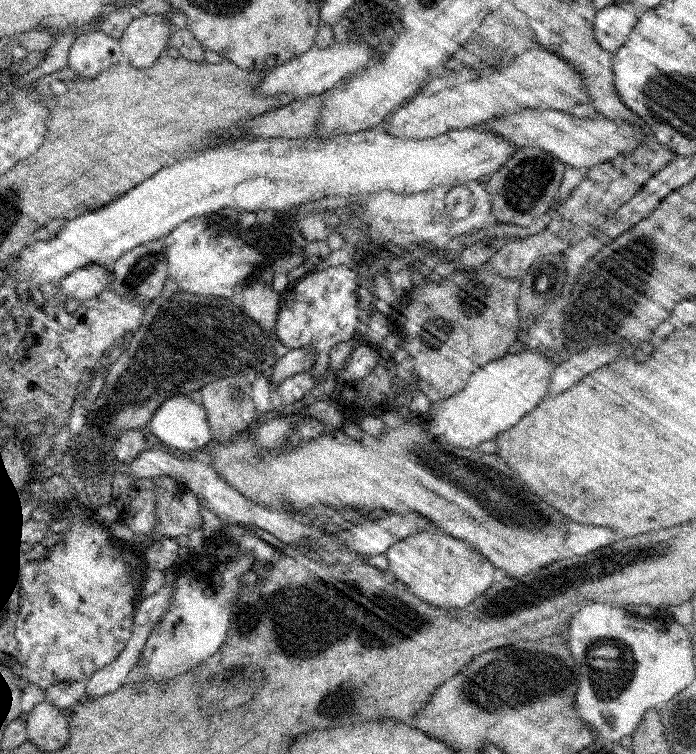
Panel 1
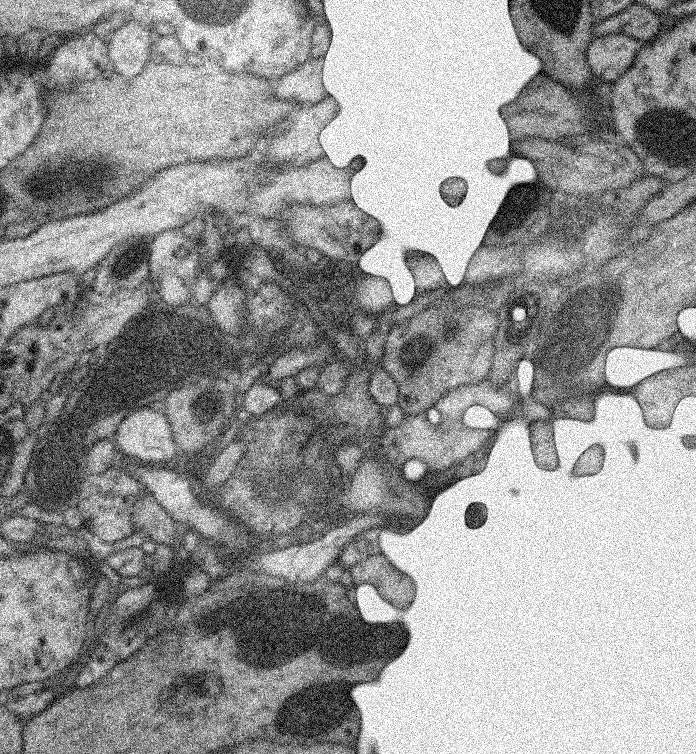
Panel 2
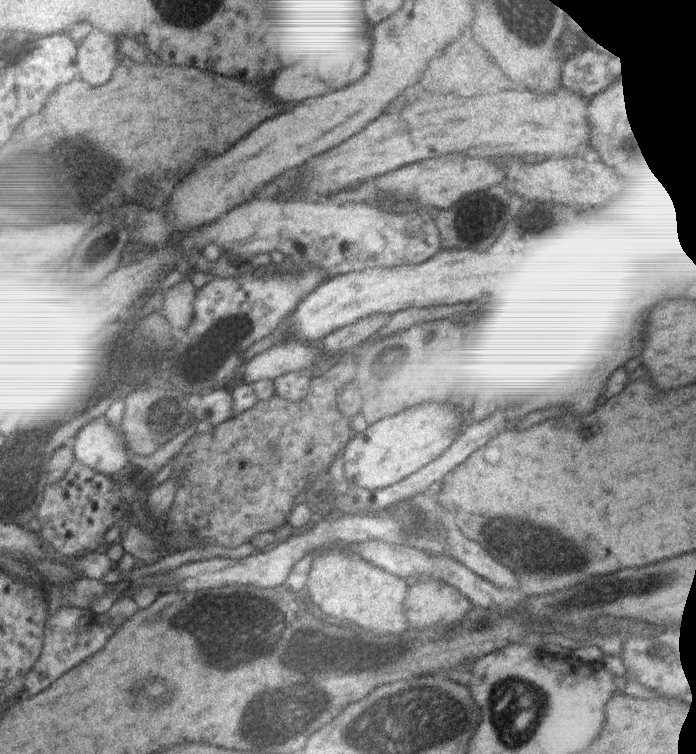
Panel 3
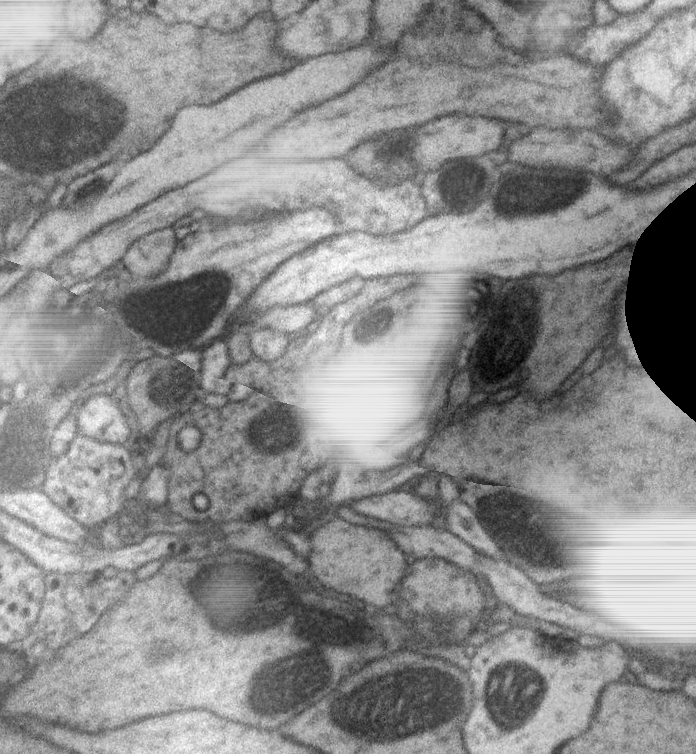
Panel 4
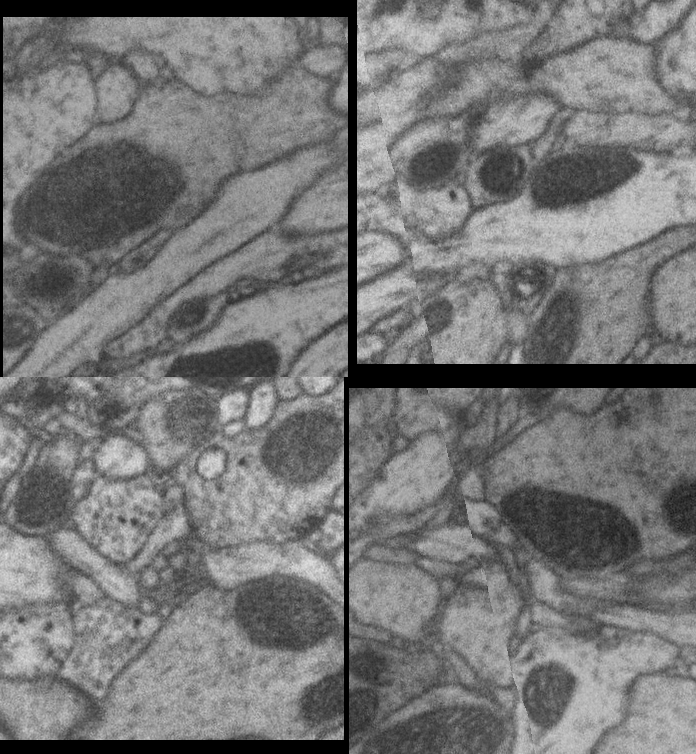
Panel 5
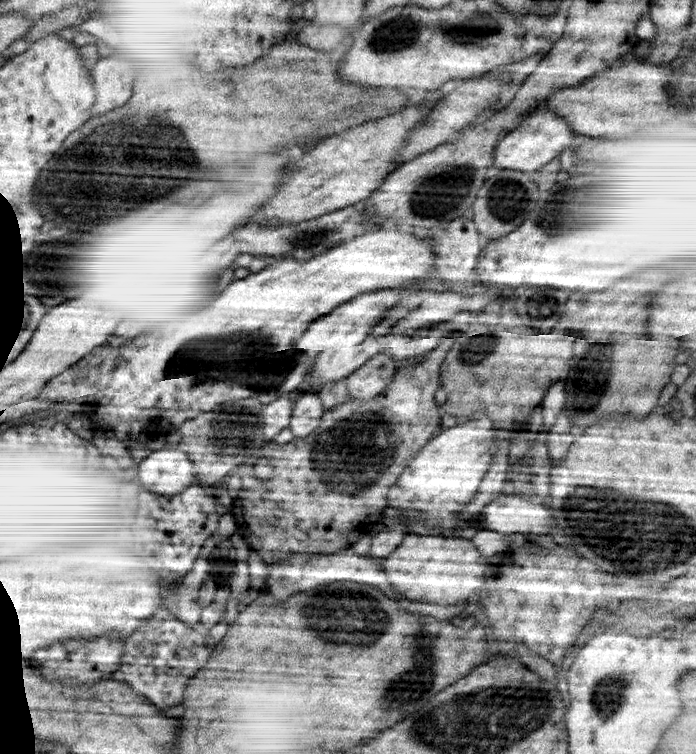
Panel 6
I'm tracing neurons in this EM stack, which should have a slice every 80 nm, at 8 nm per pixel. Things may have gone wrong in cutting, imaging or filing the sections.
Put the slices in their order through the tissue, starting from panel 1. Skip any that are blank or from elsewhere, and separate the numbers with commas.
1, 2, 3, 4, 5, 6

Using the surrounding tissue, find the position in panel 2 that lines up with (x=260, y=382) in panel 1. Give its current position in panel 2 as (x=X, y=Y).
(x=234, y=393)

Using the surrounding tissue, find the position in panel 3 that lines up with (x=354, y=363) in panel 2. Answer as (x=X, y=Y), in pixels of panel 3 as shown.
(x=320, y=372)

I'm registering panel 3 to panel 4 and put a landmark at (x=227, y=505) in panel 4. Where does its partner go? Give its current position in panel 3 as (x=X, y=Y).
(x=219, y=534)

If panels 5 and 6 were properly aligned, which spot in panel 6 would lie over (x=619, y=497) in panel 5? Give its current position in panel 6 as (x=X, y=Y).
(x=677, y=495)

